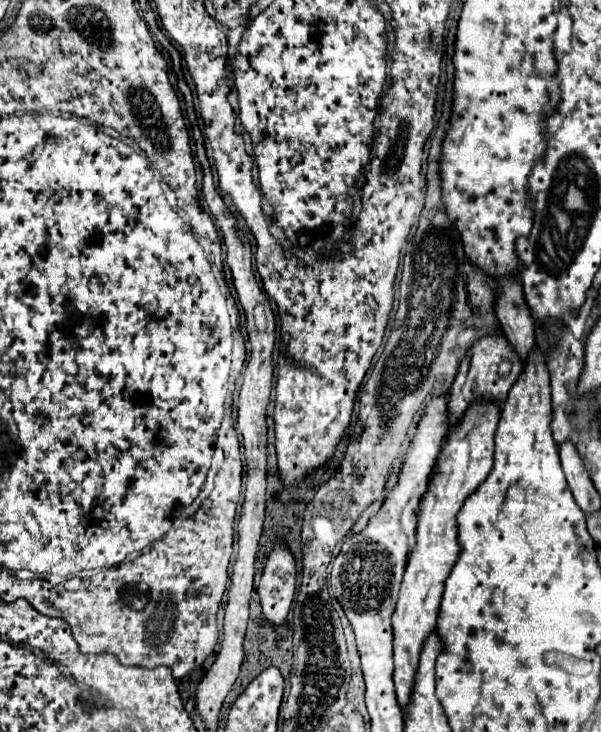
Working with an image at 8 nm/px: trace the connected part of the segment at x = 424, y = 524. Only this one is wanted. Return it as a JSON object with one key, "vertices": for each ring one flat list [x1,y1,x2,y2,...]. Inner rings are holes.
{"vertices":[[481,403,473,405,465,419,451,431,445,449,441,451,439,471,431,479,427,493,421,499,419,523,417,523,417,545,409,555,409,563,403,575,401,593,397,601,397,609,393,613,393,659,395,659,395,693,401,709,407,709,411,699,411,687,417,675,419,657,423,651,425,635,435,631,439,601,443,593,443,583,455,565,459,555,457,543,457,513,465,505,467,497,477,491,477,487,485,481,493,467,493,435,499,421,499,405]]}

